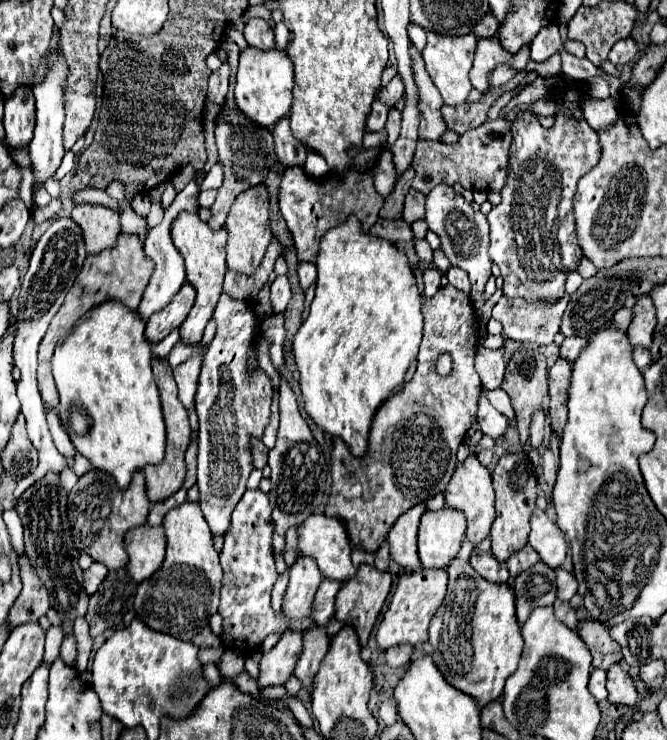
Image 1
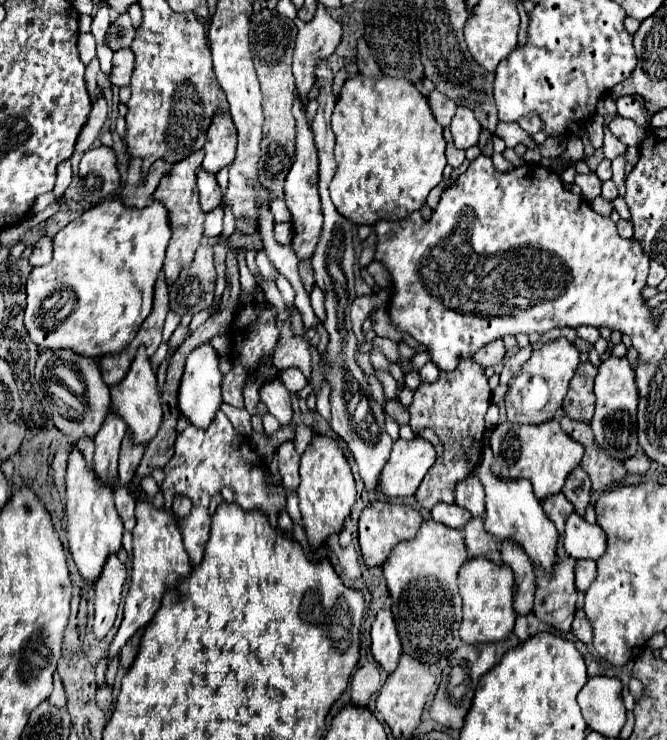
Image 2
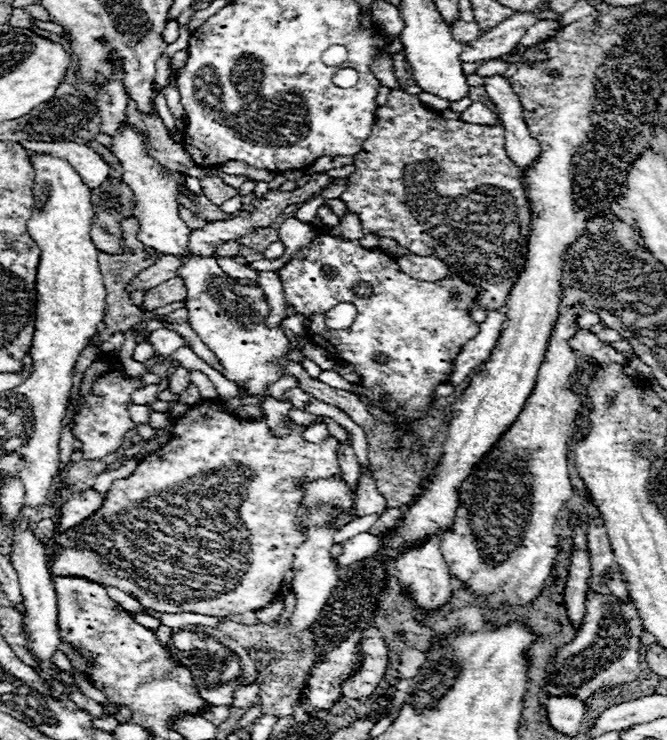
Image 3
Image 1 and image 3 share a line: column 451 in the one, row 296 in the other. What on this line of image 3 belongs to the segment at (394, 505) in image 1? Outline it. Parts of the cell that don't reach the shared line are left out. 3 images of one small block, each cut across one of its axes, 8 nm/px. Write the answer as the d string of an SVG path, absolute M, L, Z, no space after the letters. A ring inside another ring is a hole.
M330 228L320 230L314 236L312 246L302 248L278 274L286 300L302 316L310 318L308 330L312 334L308 334L308 338L326 348L336 360L350 364L366 388L386 398L390 414L400 422L426 414L426 408L432 402L432 390L448 378L464 342L478 332L478 324L472 320L468 308L476 306L480 292L476 286L462 280L458 272L448 272L446 278L438 282L410 278L384 250L362 248L360 240L332 236ZM324 264L338 268L338 276L332 280L326 278L322 274ZM362 280L370 282L378 294L372 298L356 298L352 286ZM340 302L354 304L358 316L350 328L334 330L328 328L324 320L326 312ZM376 352L386 354L390 360L384 366L376 364L370 358Z

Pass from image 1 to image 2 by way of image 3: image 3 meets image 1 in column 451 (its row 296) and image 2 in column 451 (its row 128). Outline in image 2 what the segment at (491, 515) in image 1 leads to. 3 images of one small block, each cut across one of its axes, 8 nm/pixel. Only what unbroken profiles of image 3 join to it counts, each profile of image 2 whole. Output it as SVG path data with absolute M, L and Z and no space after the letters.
M472 358L462 360L456 370L440 372L436 382L424 382L416 392L410 404L410 428L418 436L424 428L430 428L440 438L444 452L436 464L428 470L428 476L422 480L416 500L424 510L432 510L434 504L454 502L454 488L458 482L466 480L476 466L480 464L482 446L484 446L484 414L490 406L492 390L484 368L478 366Z

